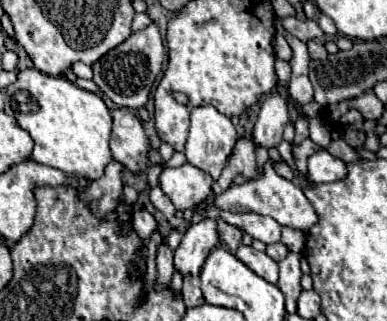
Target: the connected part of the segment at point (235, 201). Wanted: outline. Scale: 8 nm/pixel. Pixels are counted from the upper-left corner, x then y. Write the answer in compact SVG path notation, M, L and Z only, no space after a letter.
M270 160L264 164L262 178L252 180L252 182L246 182L242 186L230 186L228 190L224 190L222 194L218 194L212 204L200 202L196 206L196 212L204 212L210 206L214 206L216 210L228 210L228 212L244 212L244 214L254 212L254 214L264 214L264 216L274 218L282 226L290 226L290 228L296 228L296 230L302 230L302 232L308 232L308 228L318 222L318 216L316 216L312 204L308 202L308 198L304 196L302 188L296 186L294 182L278 176L274 172Z

